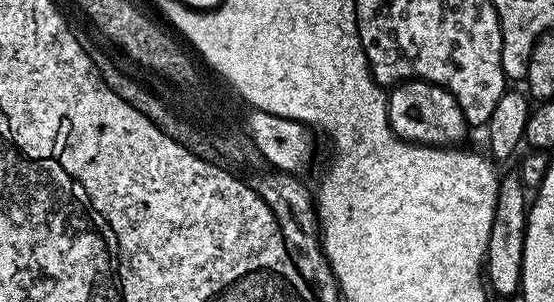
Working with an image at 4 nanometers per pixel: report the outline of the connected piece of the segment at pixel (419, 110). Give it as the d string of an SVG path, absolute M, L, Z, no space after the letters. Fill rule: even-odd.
M404 79L391 86L388 93L388 122L390 127L406 141L414 141L421 145L443 145L460 143L466 130L466 122L462 115L462 107L440 85L432 81Z

